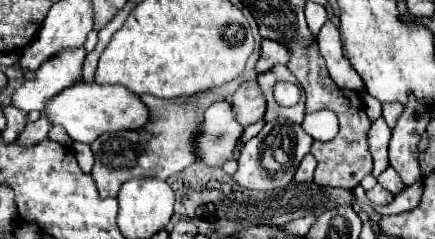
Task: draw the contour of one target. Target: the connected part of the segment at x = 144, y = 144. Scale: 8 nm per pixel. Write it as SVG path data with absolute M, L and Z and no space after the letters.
M201 92L197 98L177 98L177 100L159 100L155 96L139 96L139 100L149 108L149 120L143 128L137 130L119 130L107 132L95 142L91 150L95 154L95 166L91 176L97 184L101 198L117 196L123 182L133 178L155 176L167 180L173 174L179 174L193 162L197 162L195 140L203 130L203 114L215 102L229 102L225 96L215 92Z

